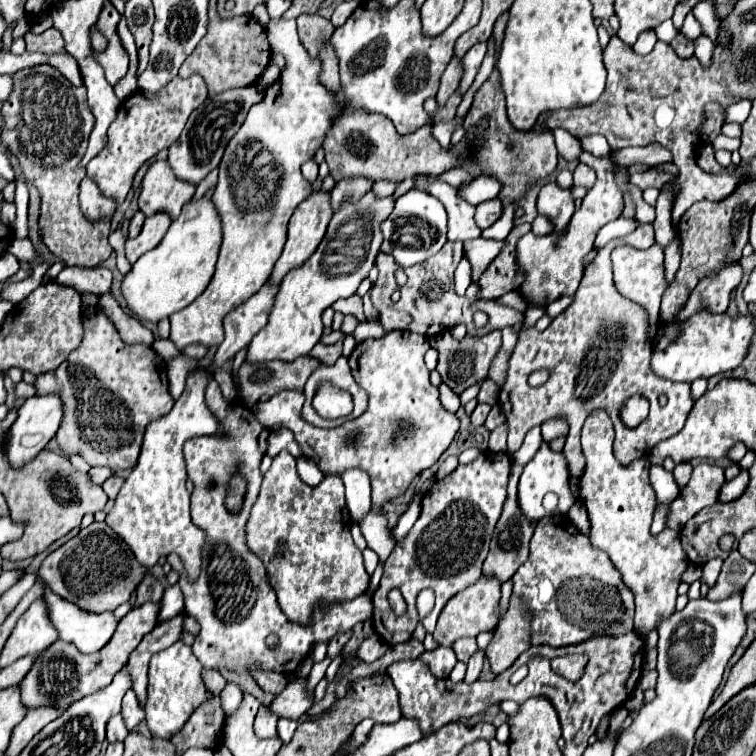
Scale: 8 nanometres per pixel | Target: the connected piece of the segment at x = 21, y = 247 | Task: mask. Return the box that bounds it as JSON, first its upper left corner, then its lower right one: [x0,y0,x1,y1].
[6,239,38,261]

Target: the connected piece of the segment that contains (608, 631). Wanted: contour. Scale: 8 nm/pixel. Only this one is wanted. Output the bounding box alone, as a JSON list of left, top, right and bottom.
[512,515,634,647]

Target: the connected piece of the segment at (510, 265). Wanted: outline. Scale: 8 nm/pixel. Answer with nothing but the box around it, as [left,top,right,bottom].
[478,223,530,301]

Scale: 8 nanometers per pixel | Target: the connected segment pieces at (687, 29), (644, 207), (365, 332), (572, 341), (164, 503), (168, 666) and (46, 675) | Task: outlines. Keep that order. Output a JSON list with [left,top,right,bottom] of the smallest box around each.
[[682,15,704,41],[627,182,655,224],[354,321,388,343],[498,225,694,478],[106,371,222,579],[144,641,208,739],[20,603,160,709]]

